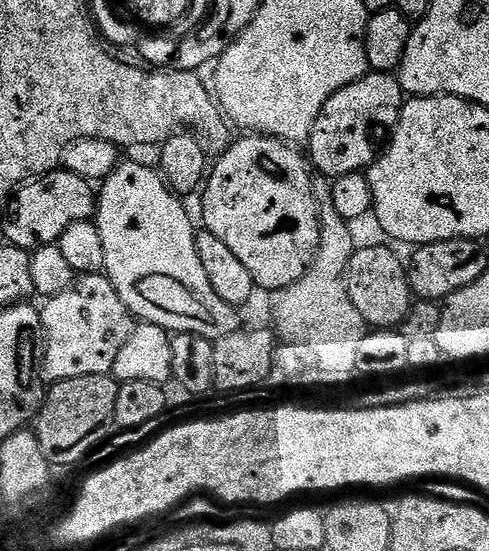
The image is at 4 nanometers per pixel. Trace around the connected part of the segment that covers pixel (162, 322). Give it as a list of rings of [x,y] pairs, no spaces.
[[[127,162],[117,164],[114,171],[109,176],[105,176],[99,185],[96,198],[94,223],[98,234],[102,234],[102,254],[104,255],[102,272],[114,286],[114,290],[118,290],[118,298],[122,298],[122,302],[126,302],[129,312],[132,313],[137,321],[153,324],[154,326],[162,326],[169,334],[189,332],[195,336],[201,336],[202,338],[215,342],[226,338],[226,334],[237,331],[241,327],[241,324],[239,318],[236,317],[237,309],[231,304],[222,302],[222,298],[218,298],[218,294],[214,294],[214,286],[206,274],[206,266],[202,266],[202,258],[198,258],[198,250],[196,249],[198,228],[197,225],[192,225],[192,220],[188,217],[188,212],[184,209],[184,204],[185,201],[164,183],[164,177],[160,175],[155,167],[147,168],[144,164],[127,164]]]

